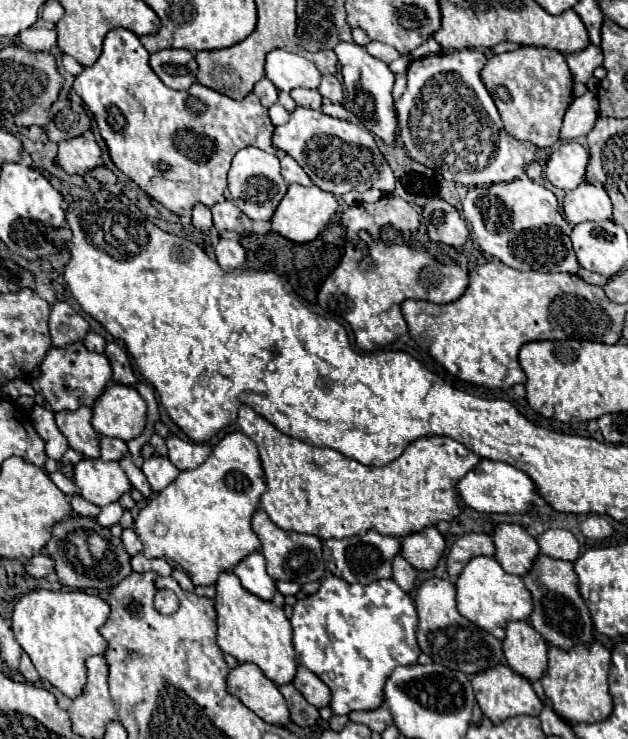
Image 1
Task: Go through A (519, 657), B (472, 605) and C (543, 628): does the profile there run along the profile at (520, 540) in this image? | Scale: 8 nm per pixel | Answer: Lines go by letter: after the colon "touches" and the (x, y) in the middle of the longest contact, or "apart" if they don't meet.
A: apart
B: touches (504, 569)
C: touches (531, 567)

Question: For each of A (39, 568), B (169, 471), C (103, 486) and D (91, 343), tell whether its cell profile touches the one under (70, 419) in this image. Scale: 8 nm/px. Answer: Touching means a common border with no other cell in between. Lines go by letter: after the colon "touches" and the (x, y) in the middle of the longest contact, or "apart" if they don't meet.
A: apart
B: apart
C: touches (91, 456)
D: apart

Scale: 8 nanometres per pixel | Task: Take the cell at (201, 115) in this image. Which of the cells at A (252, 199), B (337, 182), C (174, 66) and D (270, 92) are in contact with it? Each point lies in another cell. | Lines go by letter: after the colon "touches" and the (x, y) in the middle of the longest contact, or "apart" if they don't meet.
A: touches (254, 147)
B: touches (275, 145)
C: touches (162, 80)
D: touches (259, 100)

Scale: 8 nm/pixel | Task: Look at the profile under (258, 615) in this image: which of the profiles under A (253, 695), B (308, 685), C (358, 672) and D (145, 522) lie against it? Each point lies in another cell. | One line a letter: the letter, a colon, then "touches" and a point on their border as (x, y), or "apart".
A: touches (260, 671)
B: touches (294, 674)
C: touches (292, 642)
D: touches (220, 573)

